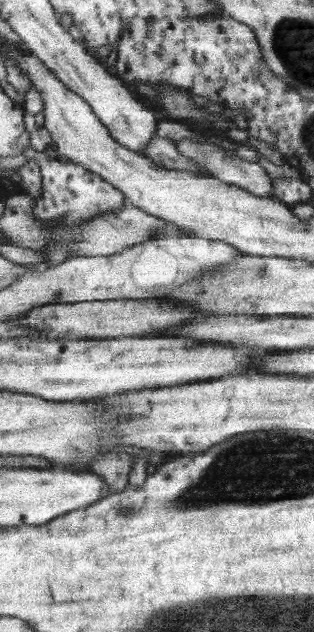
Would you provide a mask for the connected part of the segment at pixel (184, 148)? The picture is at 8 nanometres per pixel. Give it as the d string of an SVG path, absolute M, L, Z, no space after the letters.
M189 138L176 142L181 154L207 168L208 175L227 184L240 186L257 196L275 197L274 179L257 163L237 157L231 150L214 144L193 142Z

